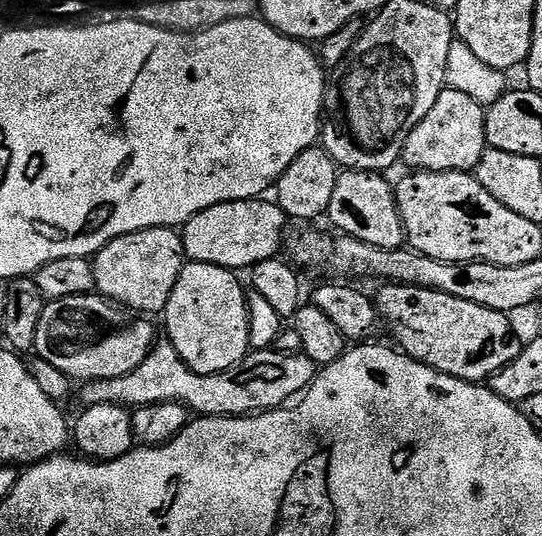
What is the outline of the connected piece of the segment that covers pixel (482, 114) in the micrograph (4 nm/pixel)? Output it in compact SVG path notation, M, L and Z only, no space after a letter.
M446 87L436 99L436 107L432 107L408 135L402 157L414 171L465 173L477 170L487 148L486 109L464 92Z

